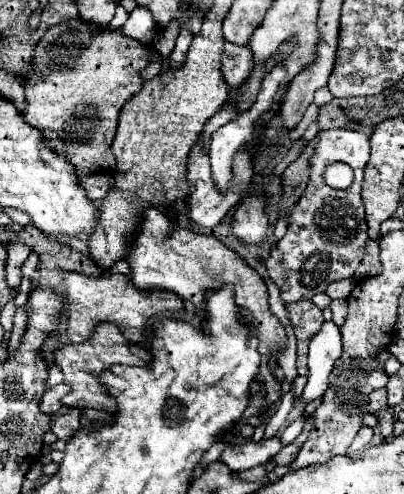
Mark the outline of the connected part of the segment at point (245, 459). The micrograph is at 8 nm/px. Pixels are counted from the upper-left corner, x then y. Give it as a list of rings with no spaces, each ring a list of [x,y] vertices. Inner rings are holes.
[[[267,438],[261,442],[243,442],[243,444],[229,444],[219,460],[229,466],[229,470],[247,470],[257,464],[265,464],[281,450],[279,438]]]

